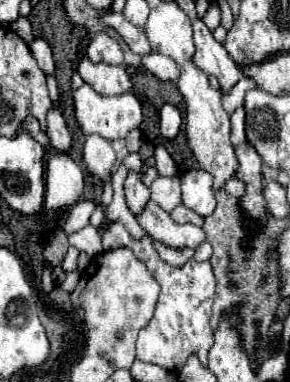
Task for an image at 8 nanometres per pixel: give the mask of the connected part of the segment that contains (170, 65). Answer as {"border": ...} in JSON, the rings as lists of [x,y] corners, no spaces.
{"border":[[[151,53],[151,55],[143,57],[143,67],[147,71],[151,71],[161,81],[173,81],[175,83],[179,79],[177,63],[175,61],[169,61],[167,57],[163,57],[159,53]]]}

